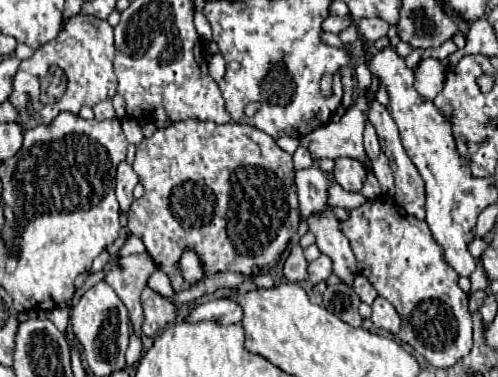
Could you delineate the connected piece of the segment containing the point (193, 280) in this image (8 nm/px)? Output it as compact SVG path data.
M185 248L185 252L183 252L183 256L181 256L181 260L179 260L179 264L177 264L177 266L179 266L179 270L181 270L183 278L185 278L191 286L197 286L199 282L203 282L203 280L205 280L203 264L201 264L199 256L197 256L193 250Z

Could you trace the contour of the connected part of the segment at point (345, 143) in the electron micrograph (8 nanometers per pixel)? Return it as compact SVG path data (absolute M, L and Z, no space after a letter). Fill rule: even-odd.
M363 94L357 96L353 108L349 108L339 124L325 124L309 134L305 134L299 142L307 148L313 160L321 158L359 158L365 162L363 148L363 118L367 116L367 100Z

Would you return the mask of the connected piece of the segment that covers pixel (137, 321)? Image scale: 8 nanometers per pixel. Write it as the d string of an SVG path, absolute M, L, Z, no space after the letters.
M147 252L133 254L119 258L119 262L107 272L105 282L117 292L123 304L129 310L129 320L133 324L133 332L141 338L141 324L143 324L143 308L139 302L141 290L147 286L149 276L155 272L155 262L149 258Z

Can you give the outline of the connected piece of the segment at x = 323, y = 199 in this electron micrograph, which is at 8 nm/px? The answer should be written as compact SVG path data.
M311 166L305 170L297 170L295 186L297 186L299 208L301 208L303 218L309 218L309 216L329 208L329 204L327 204L329 178L321 168Z

